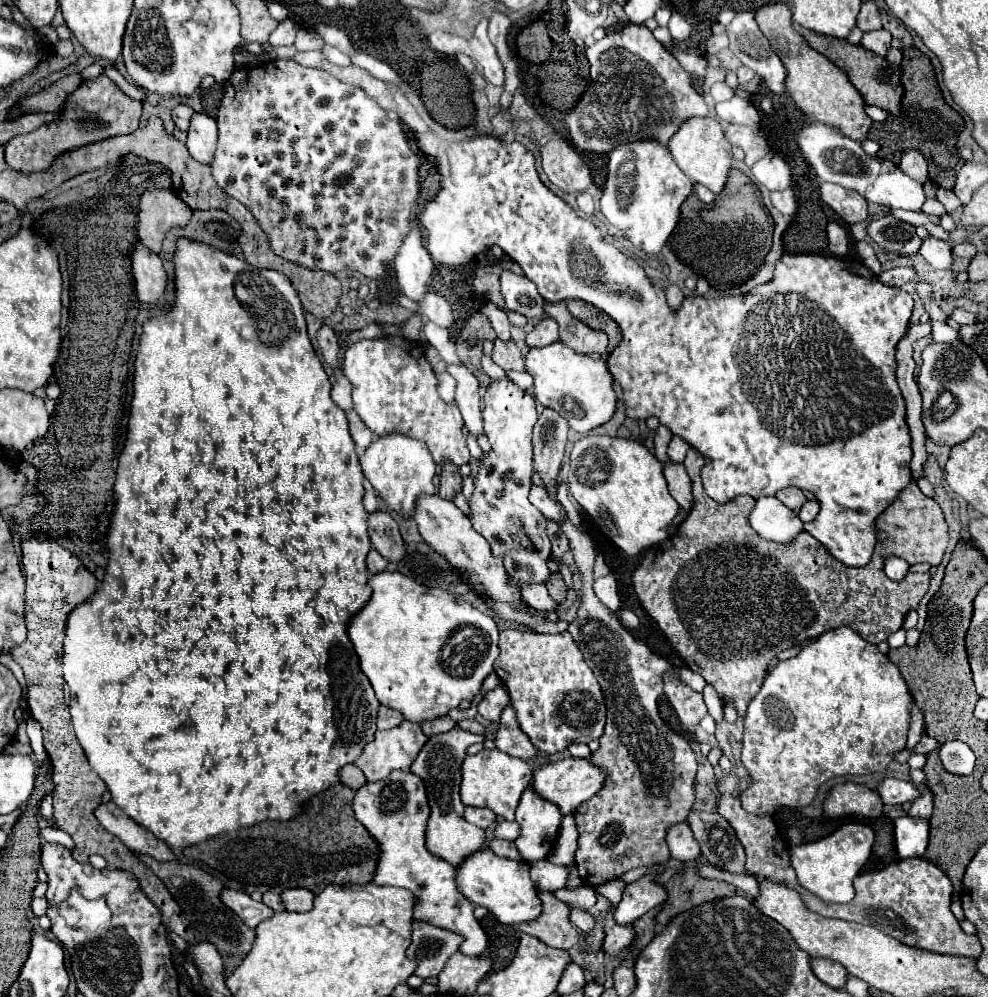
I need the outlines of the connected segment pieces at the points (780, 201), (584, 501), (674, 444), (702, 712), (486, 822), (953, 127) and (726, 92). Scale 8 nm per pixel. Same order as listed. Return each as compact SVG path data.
M792 188L782 190L782 192L772 192L772 194L770 194L770 200L772 200L774 208L780 210L782 214L786 214L786 216L792 216L792 214L796 212L796 208L798 208Z
M584 436L570 454L568 486L580 508L594 520L596 528L628 556L668 538L668 526L680 506L670 496L662 462L636 440L620 436Z
M672 436L670 444L668 444L668 456L670 456L670 460L672 462L682 462L686 452L688 452L688 448L690 448L690 444L686 440L682 440L678 436Z
M670 674L664 678L664 694L668 696L684 726L696 726L708 714L702 694L694 692L690 686L686 686Z
M466 808L464 810L464 818L470 824L476 824L482 830L486 830L496 820L496 814L492 810L488 810L488 808Z
M914 46L904 48L902 54L904 54L904 58L902 58L904 96L900 102L900 114L898 116L888 114L888 118L884 122L874 122L870 126L868 138L880 144L878 156L884 160L892 160L894 164L900 160L900 154L906 148L920 150L926 156L932 184L952 190L954 182L956 182L956 174L958 174L960 166L964 164L960 154L956 152L956 138L964 126L964 120L960 118L960 114L956 110L952 110L944 102L940 88L936 84L936 74L934 74L930 60Z
M716 82L710 88L710 94L714 100L730 100L732 98L732 90L726 86L726 82Z

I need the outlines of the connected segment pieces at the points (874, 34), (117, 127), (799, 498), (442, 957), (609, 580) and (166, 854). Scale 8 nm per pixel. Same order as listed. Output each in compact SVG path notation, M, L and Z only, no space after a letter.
M880 28L880 30L872 30L872 32L866 32L862 36L862 44L870 50L870 52L876 52L880 56L886 56L886 52L890 50L890 42L892 42L892 36Z
M100 74L98 80L84 80L72 94L68 94L66 104L56 122L44 124L30 134L12 138L4 148L4 158L8 166L22 174L44 172L60 154L94 144L98 140L114 138L120 134L132 134L138 128L142 114L142 102L126 96L108 76Z
M794 486L780 490L780 492L776 494L776 498L778 498L782 504L786 504L788 508L792 508L792 510L800 510L802 504L806 502L806 496L802 494L802 490L800 490L800 488L794 488Z
M414 922L412 926L412 942L406 950L410 960L416 960L416 976L428 978L438 976L444 968L446 960L458 950L462 936L452 934L448 930L436 928L426 922Z
M613 573L602 576L602 578L596 578L594 592L600 598L600 602L606 604L610 610L618 610L620 608L618 584Z
M114 802L108 804L100 804L96 808L96 818L98 822L114 836L118 836L130 850L138 852L138 854L148 854L156 860L162 862L170 862L176 860L174 852L168 848L166 842L158 840L150 830L144 830L142 826L138 826L130 816L126 816Z

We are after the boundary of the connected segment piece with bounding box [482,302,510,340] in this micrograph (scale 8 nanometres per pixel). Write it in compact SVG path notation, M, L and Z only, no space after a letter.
M488 302L488 304L482 308L482 314L490 318L490 322L492 322L492 326L494 326L498 338L510 340L510 332L508 332L508 324L510 324L510 322L506 320L506 314L504 314L504 312L500 312L492 302Z

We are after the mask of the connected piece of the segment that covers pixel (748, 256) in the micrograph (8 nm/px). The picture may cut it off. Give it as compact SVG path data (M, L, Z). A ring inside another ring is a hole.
M732 168L724 190L712 204L704 204L690 194L682 204L680 222L670 238L672 252L698 276L702 276L712 288L724 290L730 286L744 284L762 266L764 256L772 246L772 216L762 204L756 184Z

